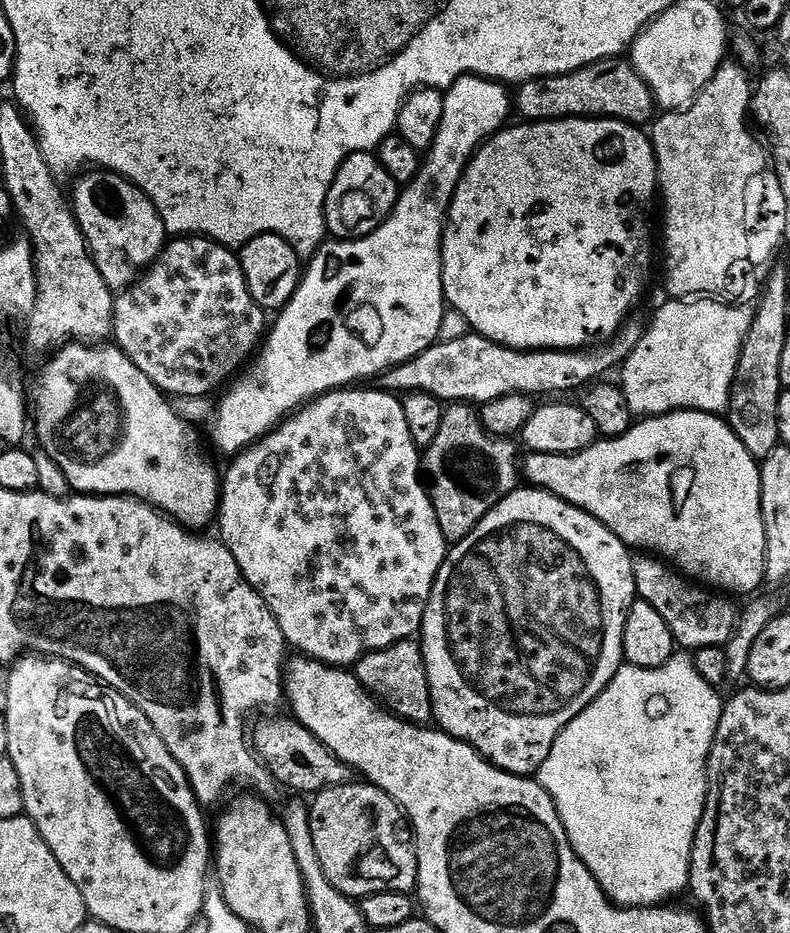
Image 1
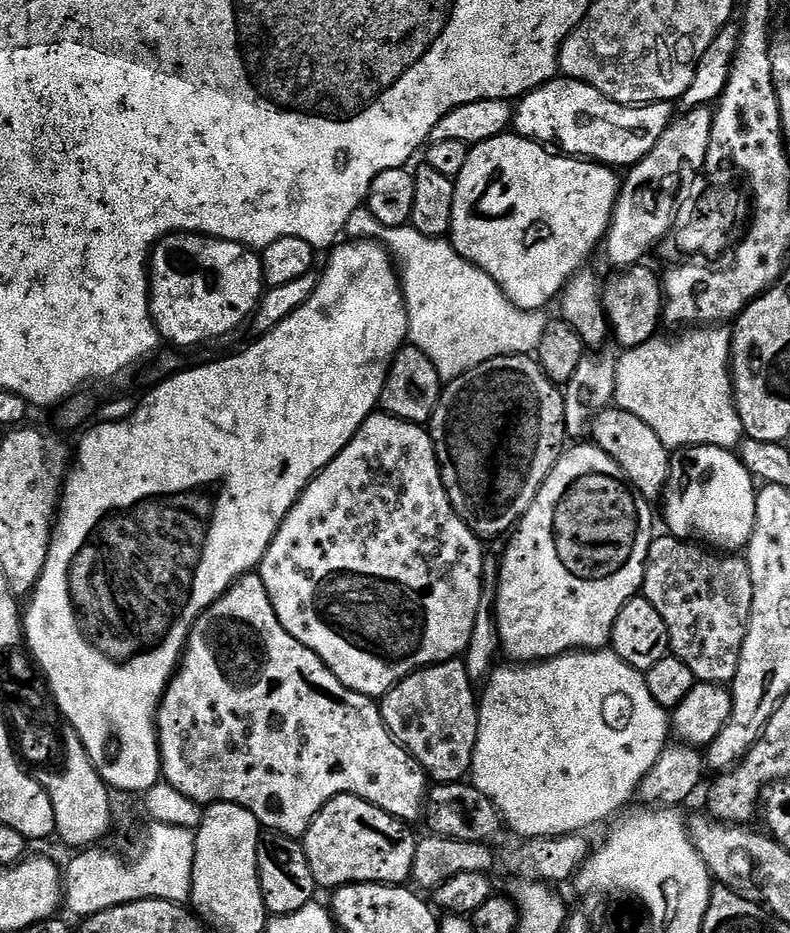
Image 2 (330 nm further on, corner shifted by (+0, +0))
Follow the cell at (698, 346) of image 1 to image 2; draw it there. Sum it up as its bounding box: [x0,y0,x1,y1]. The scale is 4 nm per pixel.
[615,326,745,450]

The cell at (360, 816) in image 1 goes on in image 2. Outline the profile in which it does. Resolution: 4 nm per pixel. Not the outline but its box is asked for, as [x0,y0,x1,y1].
[302,796,417,890]

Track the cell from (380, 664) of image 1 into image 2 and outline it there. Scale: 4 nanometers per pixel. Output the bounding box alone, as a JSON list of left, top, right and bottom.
[379,658,480,784]

